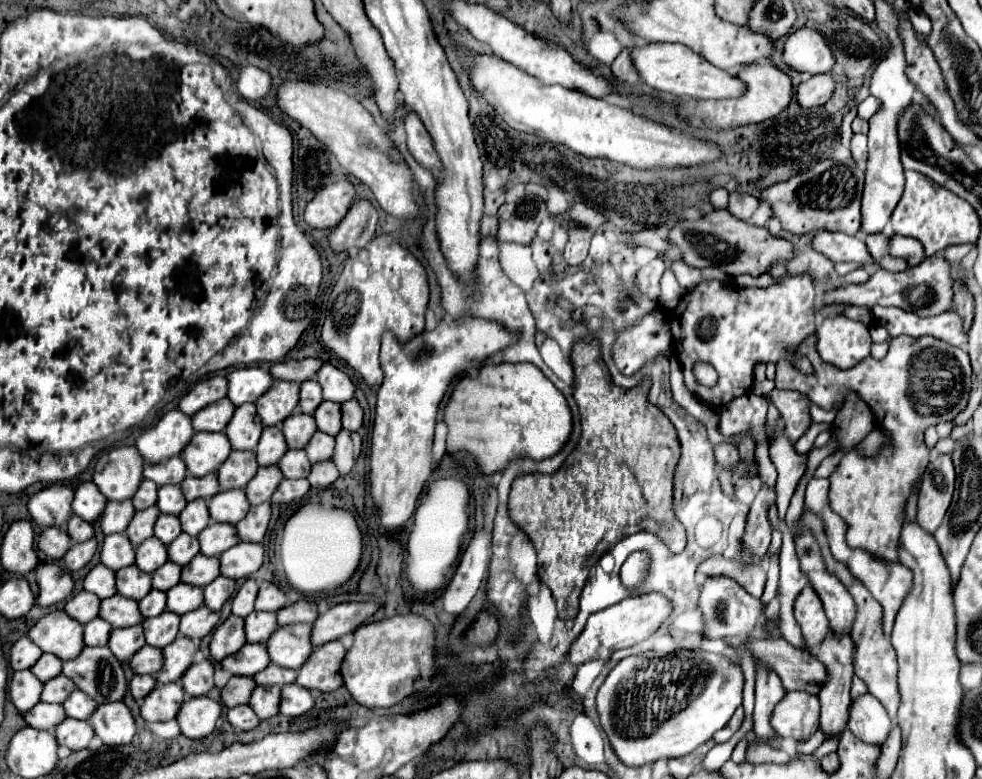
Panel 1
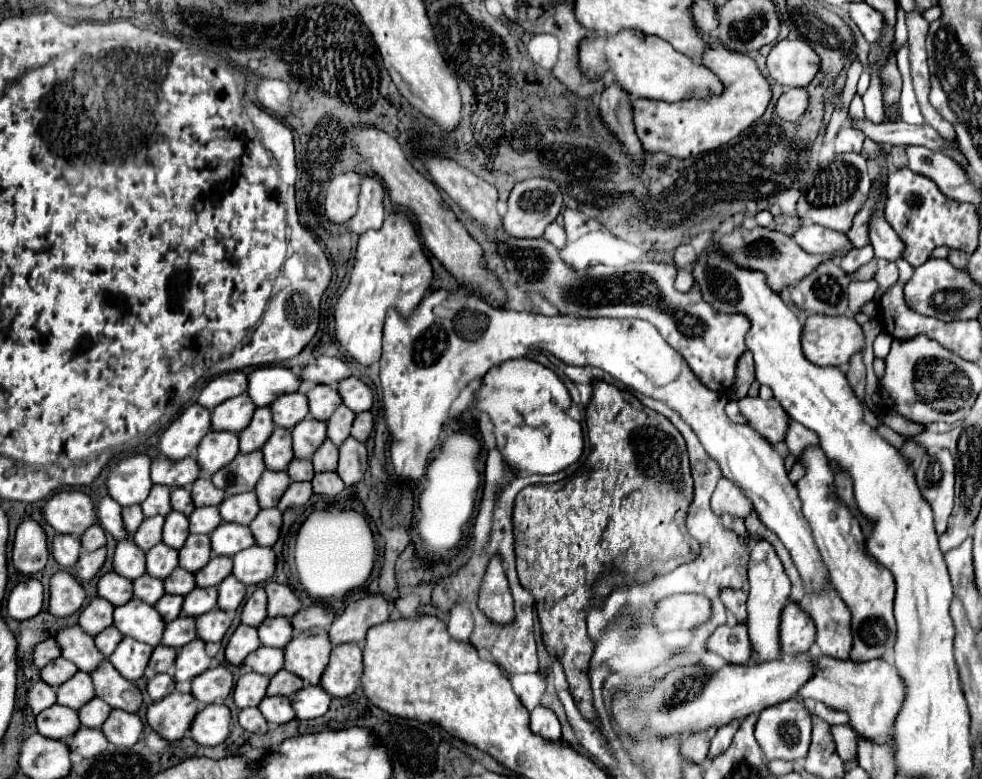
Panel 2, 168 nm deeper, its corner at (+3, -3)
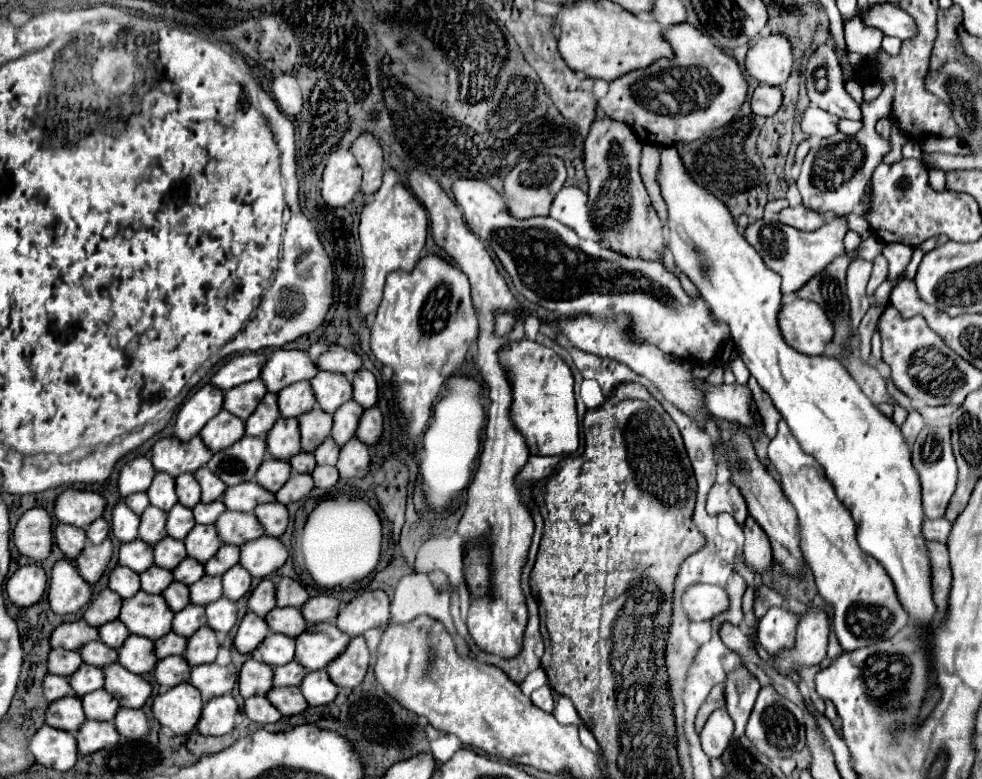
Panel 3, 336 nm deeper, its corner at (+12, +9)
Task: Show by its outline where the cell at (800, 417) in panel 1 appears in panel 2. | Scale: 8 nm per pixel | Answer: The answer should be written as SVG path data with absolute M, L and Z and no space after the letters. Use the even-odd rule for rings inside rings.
M745 396L739 400L739 410L741 416L745 418L745 424L757 430L761 436L765 436L765 440L769 440L771 444L783 442L787 434L789 416L775 398L765 402L759 396L757 398Z

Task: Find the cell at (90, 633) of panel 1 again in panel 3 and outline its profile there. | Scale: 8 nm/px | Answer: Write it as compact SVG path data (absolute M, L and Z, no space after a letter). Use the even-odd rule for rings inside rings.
M112 620L108 624L102 624L98 628L98 632L100 632L100 640L104 644L108 644L110 648L118 648L126 640L126 636L130 634L128 628L124 624L120 624L120 620Z

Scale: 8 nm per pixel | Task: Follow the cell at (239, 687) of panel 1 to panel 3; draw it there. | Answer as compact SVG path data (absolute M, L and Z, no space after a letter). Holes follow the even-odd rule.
M248 658L242 664L242 670L238 674L238 686L240 686L242 698L264 696L264 692L272 688L272 666L264 662L254 662L254 658Z

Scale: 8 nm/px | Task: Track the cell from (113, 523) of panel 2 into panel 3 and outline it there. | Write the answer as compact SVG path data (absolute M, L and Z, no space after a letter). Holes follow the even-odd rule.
M122 500L112 506L112 534L120 542L136 540L138 538L138 524L140 516L136 516Z

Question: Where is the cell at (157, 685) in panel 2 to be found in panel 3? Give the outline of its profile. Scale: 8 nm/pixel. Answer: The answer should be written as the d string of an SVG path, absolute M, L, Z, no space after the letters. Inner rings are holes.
M182 656L162 658L154 666L154 678L162 690L188 680L188 672L190 672L190 668L188 668L188 664L184 664Z

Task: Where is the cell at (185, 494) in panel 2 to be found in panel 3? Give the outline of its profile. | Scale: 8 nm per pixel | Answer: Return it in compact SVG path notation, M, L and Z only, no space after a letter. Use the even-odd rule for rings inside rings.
M184 474L176 478L176 496L178 502L186 508L194 508L200 502L200 486L196 484L192 474Z

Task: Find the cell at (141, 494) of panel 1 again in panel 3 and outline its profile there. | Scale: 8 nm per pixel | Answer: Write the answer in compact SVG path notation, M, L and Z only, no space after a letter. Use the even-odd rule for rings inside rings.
M156 472L146 494L148 494L150 504L164 510L164 512L168 512L178 502L176 494L174 494L174 478L164 472Z

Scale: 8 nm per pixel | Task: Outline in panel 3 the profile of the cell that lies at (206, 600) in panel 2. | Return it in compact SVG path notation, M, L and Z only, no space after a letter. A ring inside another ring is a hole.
M204 576L198 582L190 586L190 602L192 604L210 604L212 600L218 600L222 596L220 588L220 578L214 576Z

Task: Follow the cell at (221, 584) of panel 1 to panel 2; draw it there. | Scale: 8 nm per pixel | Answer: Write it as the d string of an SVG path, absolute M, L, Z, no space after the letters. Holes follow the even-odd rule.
M227 576L219 584L219 602L217 602L219 608L235 612L241 606L241 602L245 600L245 592L247 592L245 584L241 584L235 576Z

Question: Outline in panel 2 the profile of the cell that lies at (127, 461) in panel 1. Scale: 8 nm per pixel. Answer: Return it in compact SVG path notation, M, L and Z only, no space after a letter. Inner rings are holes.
M145 454L129 456L115 464L107 476L109 496L121 506L145 502L145 496L149 496L149 488L153 488L149 468L151 460Z

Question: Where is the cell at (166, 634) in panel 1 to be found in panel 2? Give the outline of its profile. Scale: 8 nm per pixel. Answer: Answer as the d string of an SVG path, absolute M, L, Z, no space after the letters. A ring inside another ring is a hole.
M179 616L177 620L169 622L163 634L163 644L181 648L197 638L197 628L195 628L195 618L189 616Z

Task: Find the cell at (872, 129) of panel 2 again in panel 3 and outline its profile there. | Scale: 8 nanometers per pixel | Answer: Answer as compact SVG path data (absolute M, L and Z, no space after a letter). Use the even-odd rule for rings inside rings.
M818 46L806 66L806 88L812 106L818 106L838 118L862 120L860 106L846 92L836 54L828 46Z

